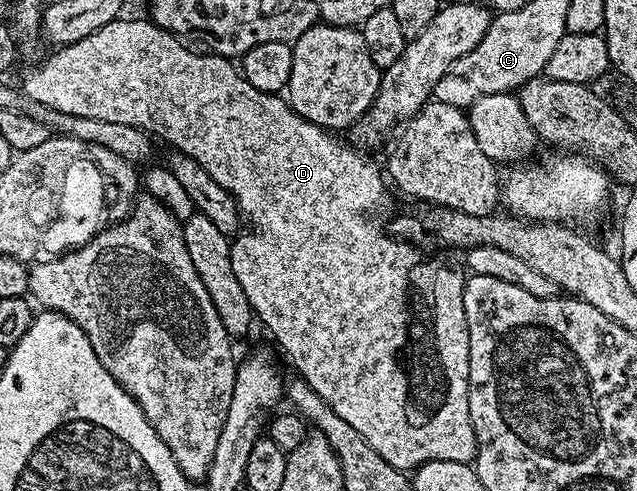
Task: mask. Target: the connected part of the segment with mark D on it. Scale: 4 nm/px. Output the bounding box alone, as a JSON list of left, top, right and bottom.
[21,16,478,472]

